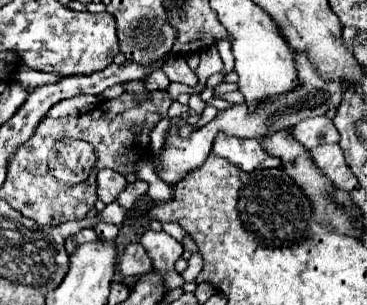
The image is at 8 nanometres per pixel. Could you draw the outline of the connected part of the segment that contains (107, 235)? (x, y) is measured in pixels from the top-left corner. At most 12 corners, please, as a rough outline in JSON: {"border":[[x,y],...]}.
{"border":[[110,222],[94,224],[98,238],[114,240],[118,226]]}

